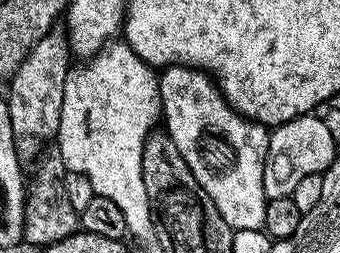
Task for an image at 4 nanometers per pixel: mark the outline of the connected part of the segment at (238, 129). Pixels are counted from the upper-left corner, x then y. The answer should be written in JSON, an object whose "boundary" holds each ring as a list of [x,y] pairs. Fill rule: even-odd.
{"boundary":[[[169,66],[159,75],[159,79],[163,125],[166,133],[174,140],[176,153],[182,156],[182,160],[190,168],[194,180],[198,180],[206,196],[214,200],[214,208],[222,212],[222,220],[226,220],[231,230],[263,230],[269,198],[264,195],[262,188],[262,172],[264,157],[268,151],[269,127],[243,118],[234,110],[224,98],[211,73],[189,66]]]}

